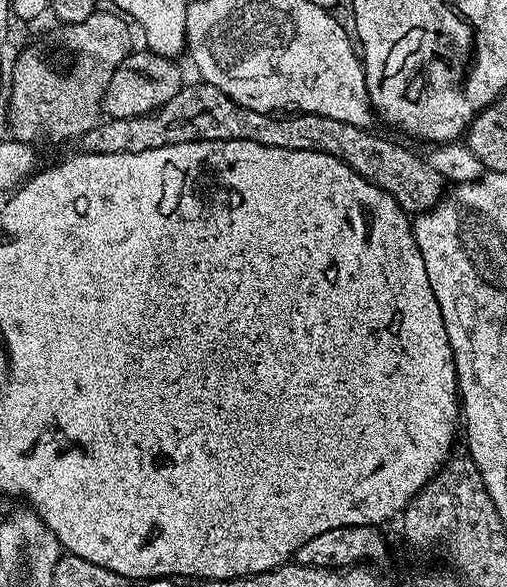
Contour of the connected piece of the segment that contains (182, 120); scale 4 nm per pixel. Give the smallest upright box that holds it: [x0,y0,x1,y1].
[79,80,447,214]

